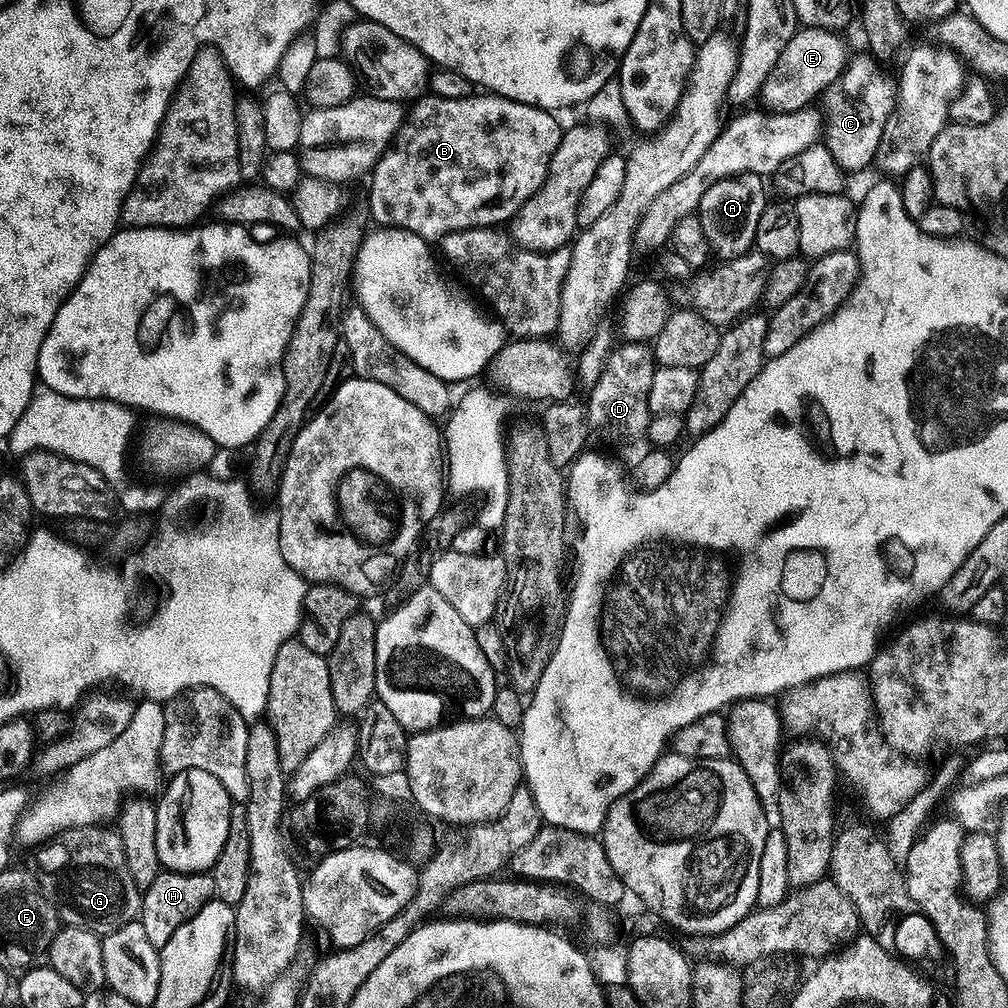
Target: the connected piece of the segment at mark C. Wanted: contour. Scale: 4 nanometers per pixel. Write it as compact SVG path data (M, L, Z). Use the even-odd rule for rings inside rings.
M853 55L840 77L822 93L822 143L830 150L834 162L848 174L860 172L875 161L886 122L898 99L897 81L884 73L880 65L883 63L875 55L867 55Z

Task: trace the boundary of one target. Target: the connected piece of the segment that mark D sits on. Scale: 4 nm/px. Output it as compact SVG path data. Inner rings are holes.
M623 343L609 353L598 382L590 391L586 400L586 411L591 429L599 436L612 442L628 442L647 433L651 420L651 410L648 406L648 394L656 369L655 351L647 344ZM642 354L642 358L638 356ZM646 360L648 362L636 362Z

